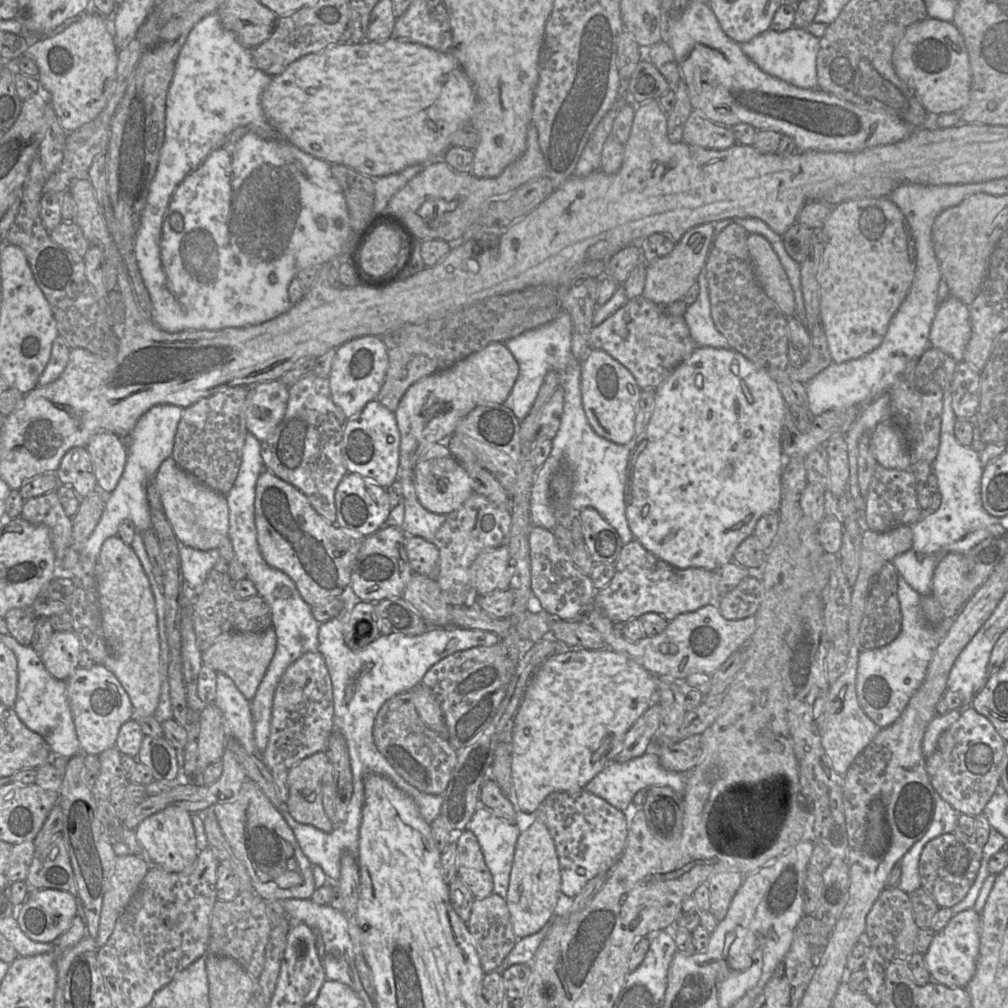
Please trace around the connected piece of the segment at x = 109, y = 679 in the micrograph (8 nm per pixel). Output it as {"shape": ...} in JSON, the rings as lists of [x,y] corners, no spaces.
{"shape":[[[103,664],[89,669],[78,667],[66,680],[66,694],[82,752],[99,755],[114,747],[121,725],[134,713],[130,698],[115,675]]]}

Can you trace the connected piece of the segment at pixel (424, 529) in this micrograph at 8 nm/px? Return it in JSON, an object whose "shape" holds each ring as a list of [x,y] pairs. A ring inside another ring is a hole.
{"shape":[[[418,499],[403,501],[403,503],[405,514],[401,529],[406,535],[432,541],[447,515],[435,514],[426,510]]]}

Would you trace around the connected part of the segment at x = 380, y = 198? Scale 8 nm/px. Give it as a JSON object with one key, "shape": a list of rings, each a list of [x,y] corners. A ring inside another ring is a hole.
{"shape":[[[412,165],[402,171],[379,178],[372,178],[375,187],[374,212],[371,216],[378,214],[387,208],[394,194],[405,186],[415,175],[424,169],[425,165]]]}

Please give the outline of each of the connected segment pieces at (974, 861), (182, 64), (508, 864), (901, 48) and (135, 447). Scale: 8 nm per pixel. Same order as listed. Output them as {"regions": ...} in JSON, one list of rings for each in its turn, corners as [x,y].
{"regions":[[[[954,833],[942,834],[924,846],[918,867],[921,885],[939,907],[951,908],[963,900],[979,871],[982,852],[973,837],[960,838]]],[[[217,12],[194,25],[180,50],[166,96],[164,142],[134,240],[138,268],[152,303],[151,318],[165,332],[239,328],[273,320],[290,309],[288,287],[298,272],[308,266],[347,260],[356,235],[351,228],[343,190],[331,172],[331,164],[299,149],[267,123],[261,95],[270,81],[271,76],[256,67],[252,50],[245,48],[232,32],[222,26]]],[[[478,805],[466,826],[477,838],[486,866],[493,878],[493,892],[506,900],[520,823],[497,817]]],[[[927,17],[909,26],[893,52],[892,64],[930,116],[958,113],[967,105],[971,88],[969,57],[963,37],[953,22]]],[[[157,405],[138,419],[128,438],[128,457],[124,472],[116,488],[110,494],[106,494],[102,516],[79,551],[81,556],[96,561],[104,541],[117,535],[119,526],[124,520],[132,521],[138,532],[152,529],[147,485],[154,479],[161,463],[172,456],[177,426],[183,411],[184,409],[175,405]]]]}

